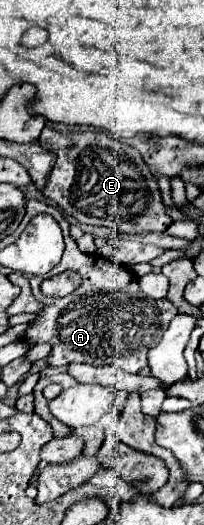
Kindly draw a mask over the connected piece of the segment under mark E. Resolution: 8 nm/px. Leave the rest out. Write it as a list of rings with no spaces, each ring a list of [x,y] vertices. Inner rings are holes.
[[[43,128],[39,136],[39,144],[57,156],[57,162],[49,174],[49,184],[43,190],[43,194],[51,198],[65,214],[73,216],[79,224],[105,226],[105,228],[111,228],[117,232],[129,232],[129,234],[141,234],[145,230],[163,232],[171,226],[173,220],[165,212],[157,180],[135,148],[113,140],[101,130],[87,130],[87,132],[73,134],[73,132],[57,132],[51,128]]]

